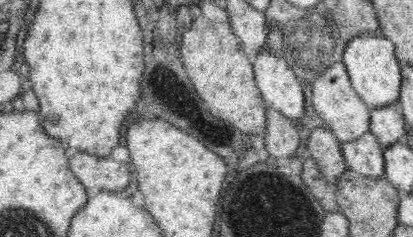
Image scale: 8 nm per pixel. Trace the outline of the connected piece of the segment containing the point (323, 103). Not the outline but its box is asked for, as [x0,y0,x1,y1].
[310,62,370,143]

